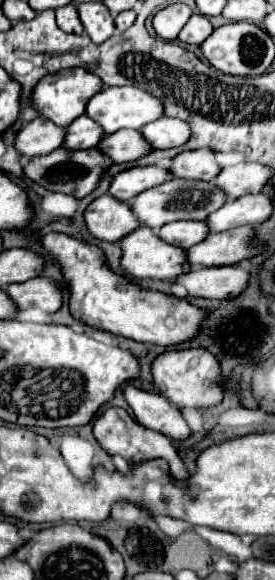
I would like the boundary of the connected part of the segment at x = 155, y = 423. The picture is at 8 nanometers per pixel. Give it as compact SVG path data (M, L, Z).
M126 384L122 388L122 394L142 426L162 432L172 440L186 440L190 436L190 428L180 410L162 398L162 394L146 392L132 384Z

